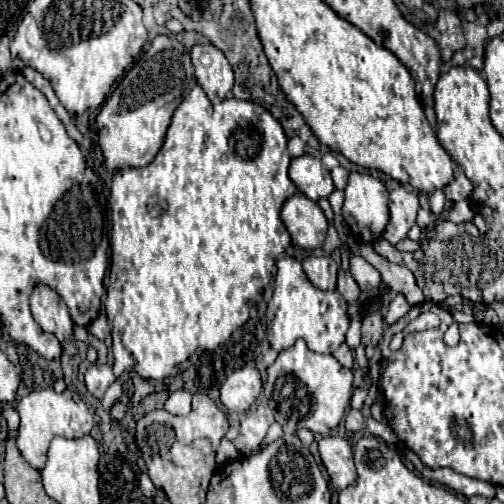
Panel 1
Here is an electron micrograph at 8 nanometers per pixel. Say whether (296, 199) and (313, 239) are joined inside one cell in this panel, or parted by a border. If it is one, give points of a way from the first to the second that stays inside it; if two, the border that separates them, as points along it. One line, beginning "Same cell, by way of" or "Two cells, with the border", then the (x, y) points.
Same cell, by way of (292, 213), (298, 223), (312, 237)

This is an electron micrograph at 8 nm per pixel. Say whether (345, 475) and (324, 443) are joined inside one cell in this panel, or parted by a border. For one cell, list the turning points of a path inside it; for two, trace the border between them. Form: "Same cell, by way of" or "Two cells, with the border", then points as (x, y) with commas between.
Same cell, by way of (336, 457)

